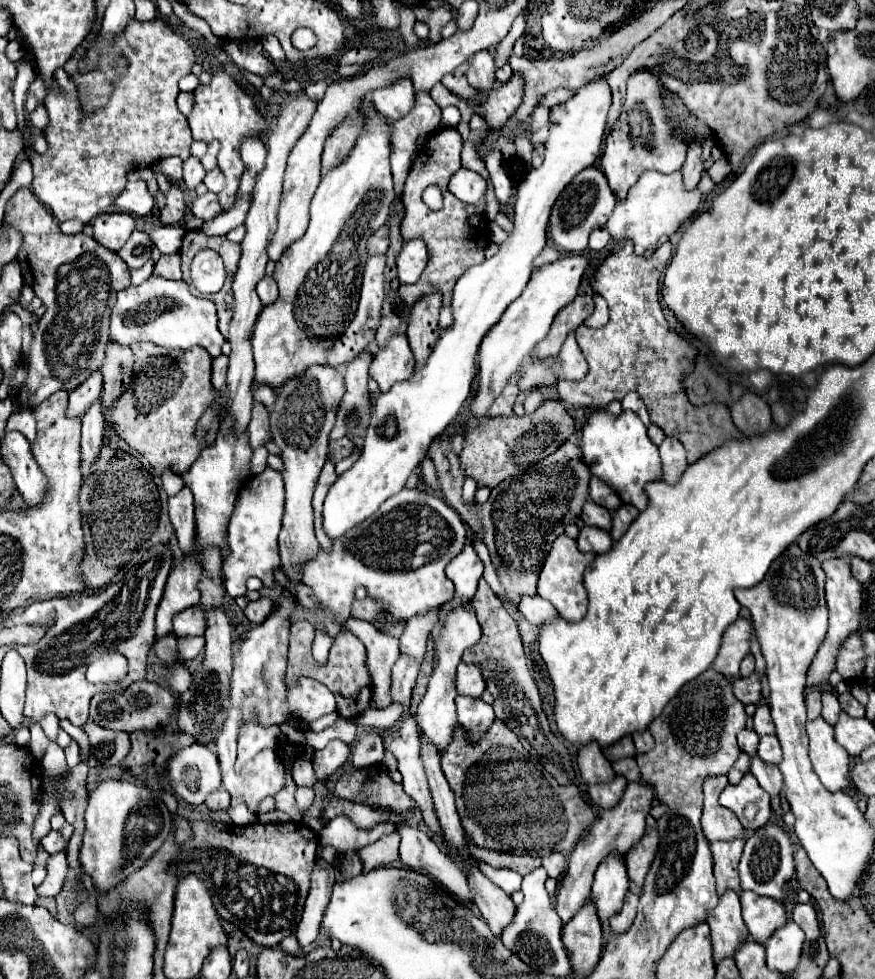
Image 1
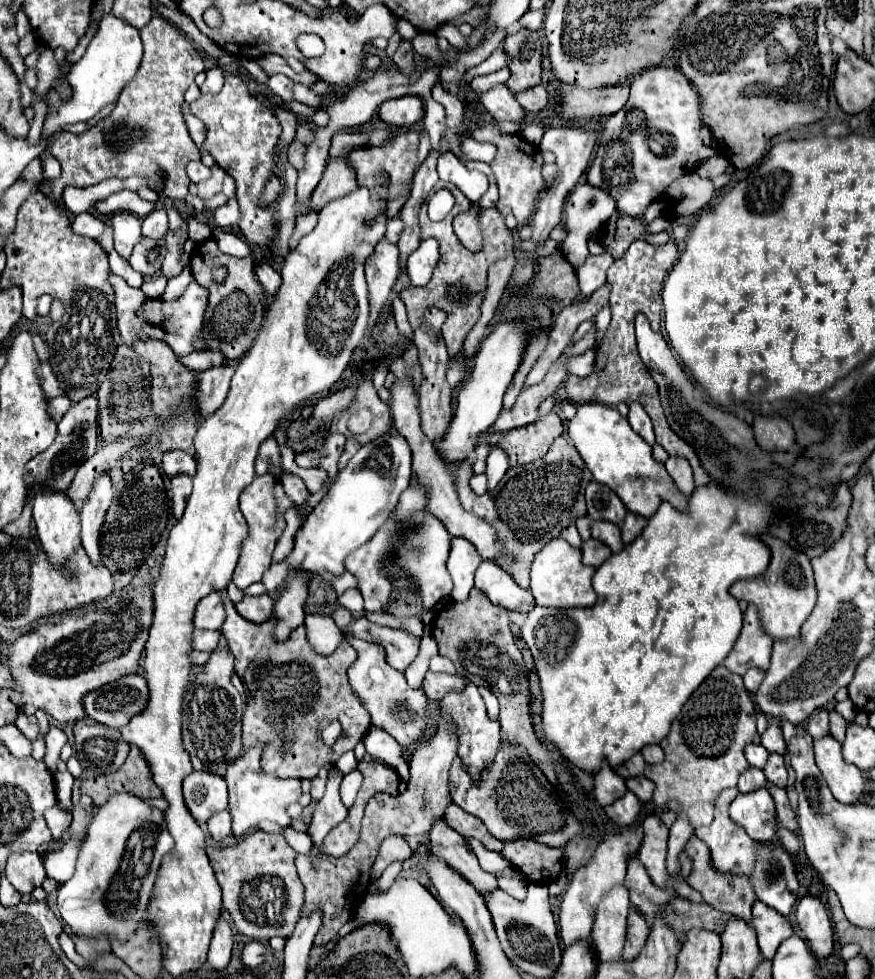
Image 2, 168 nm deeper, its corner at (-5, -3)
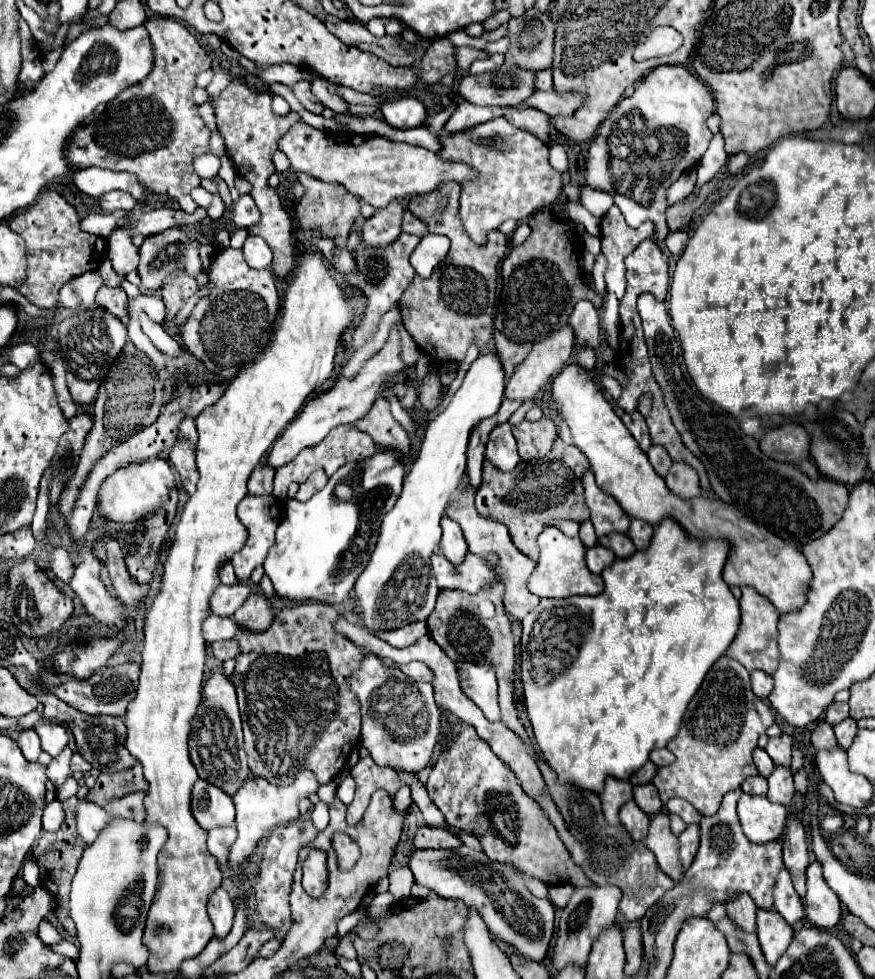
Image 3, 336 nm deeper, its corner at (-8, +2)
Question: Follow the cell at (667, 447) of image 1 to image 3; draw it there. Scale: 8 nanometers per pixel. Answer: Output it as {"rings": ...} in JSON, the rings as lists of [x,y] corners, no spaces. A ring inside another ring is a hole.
{"rings":[[[675,462],[665,478],[667,482],[667,488],[683,498],[683,500],[691,500],[691,498],[697,498],[701,494],[701,488],[699,488],[699,478],[697,478],[697,472],[693,472],[693,468],[689,468],[687,464],[681,464],[681,462]]]}

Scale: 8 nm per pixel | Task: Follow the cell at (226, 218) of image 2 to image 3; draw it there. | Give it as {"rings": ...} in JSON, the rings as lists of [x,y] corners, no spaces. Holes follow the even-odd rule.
{"rings":[[[243,194],[231,208],[233,212],[233,222],[237,228],[245,228],[249,230],[253,224],[257,224],[261,220],[261,214],[259,214],[259,208],[257,204],[253,202],[253,198],[249,194]]]}

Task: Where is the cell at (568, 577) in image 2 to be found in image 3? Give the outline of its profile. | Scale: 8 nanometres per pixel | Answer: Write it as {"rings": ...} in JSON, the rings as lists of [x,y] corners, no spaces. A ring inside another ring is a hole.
{"rings":[[[545,528],[539,534],[539,548],[541,556],[537,560],[537,568],[527,580],[529,592],[539,598],[567,598],[573,594],[601,594],[603,580],[597,574],[591,574],[585,564],[585,546],[575,536],[569,538],[557,528]]]}

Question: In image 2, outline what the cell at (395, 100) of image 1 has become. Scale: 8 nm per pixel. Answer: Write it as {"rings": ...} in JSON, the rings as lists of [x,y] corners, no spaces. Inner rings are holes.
{"rings":[[[404,95],[384,101],[378,109],[378,115],[388,125],[414,125],[424,117],[424,105],[416,95]]]}

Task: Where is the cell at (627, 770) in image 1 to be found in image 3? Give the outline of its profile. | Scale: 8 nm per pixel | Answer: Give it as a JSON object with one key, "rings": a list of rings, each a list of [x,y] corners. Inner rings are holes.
{"rings":[[[643,784],[643,786],[635,786],[633,788],[633,796],[635,796],[635,804],[649,816],[661,812],[663,804],[659,800],[657,788],[653,784]]]}

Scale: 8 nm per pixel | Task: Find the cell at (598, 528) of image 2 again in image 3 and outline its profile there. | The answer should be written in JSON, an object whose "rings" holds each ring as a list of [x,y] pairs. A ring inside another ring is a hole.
{"rings":[[[609,534],[609,536],[603,536],[599,540],[599,544],[605,546],[605,548],[611,548],[617,558],[629,558],[635,552],[633,542],[625,534]]]}

